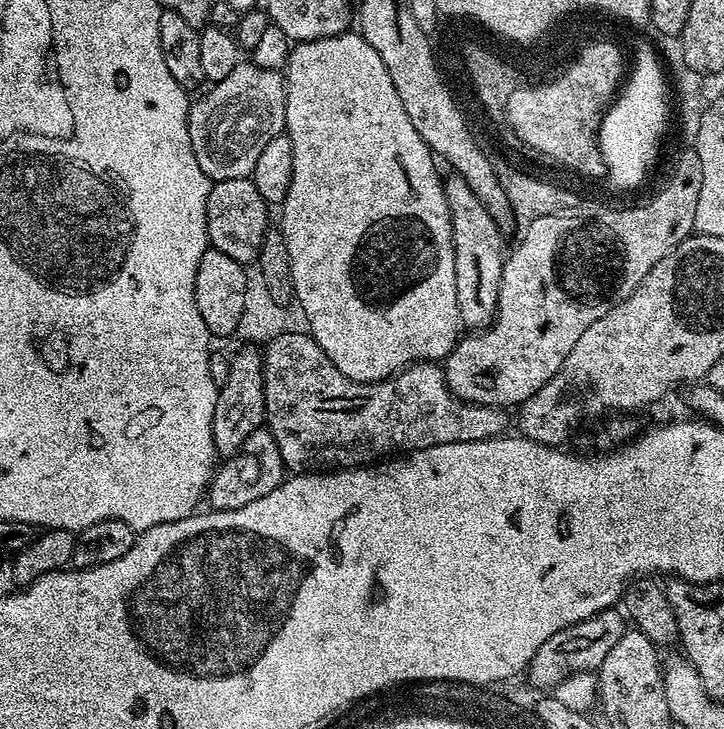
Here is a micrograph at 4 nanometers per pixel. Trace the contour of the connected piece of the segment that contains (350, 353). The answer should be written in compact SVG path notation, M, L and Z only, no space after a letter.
M347 30L337 36L324 37L321 40L297 43L288 53L288 62L283 69L282 75L284 89L286 90L286 122L284 126L286 135L288 135L290 142L294 146L294 174L290 182L290 190L286 194L282 205L284 213L280 216L278 228L286 238L286 250L290 250L294 300L297 305L300 303L300 308L304 311L305 318L308 319L307 331L316 339L318 346L322 346L326 358L330 358L330 362L334 362L334 366L338 366L338 370L342 375L350 378L356 384L377 384L380 380L388 380L397 372L405 371L409 366L415 366L421 362L443 361L456 347L456 341L461 335L460 328L462 329L462 317L458 306L456 283L454 282L454 242L452 241L450 210L447 206L447 196L444 193L445 181L441 177L436 177L437 161L434 159L434 153L426 146L422 134L418 134L418 130L414 130L414 122L410 122L410 114L406 114L406 106L402 106L402 98L398 98L398 90L394 90L394 82L390 82L390 74L386 74L386 65L382 62L382 58L378 58L378 50L374 50L374 46L370 46L370 42L366 42L359 31L356 30Z

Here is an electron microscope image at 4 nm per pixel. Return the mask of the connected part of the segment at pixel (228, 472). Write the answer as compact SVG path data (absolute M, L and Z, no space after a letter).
M261 426L246 438L246 442L242 442L235 454L217 467L212 483L206 489L206 500L218 512L238 510L242 506L250 506L250 502L258 502L258 498L266 498L266 494L270 494L270 490L277 488L284 479L286 469L278 442L274 442L274 434L267 427Z

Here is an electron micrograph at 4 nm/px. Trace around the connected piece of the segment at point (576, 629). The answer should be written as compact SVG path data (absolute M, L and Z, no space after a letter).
M616 608L599 612L588 619L564 627L557 634L552 634L546 642L542 642L538 653L534 654L526 669L526 677L528 676L532 687L546 692L555 689L568 675L597 671L627 628L625 615Z

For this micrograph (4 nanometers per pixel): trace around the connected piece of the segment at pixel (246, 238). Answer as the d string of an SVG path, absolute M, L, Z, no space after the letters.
M230 178L215 181L206 202L206 226L208 242L222 254L234 258L234 262L245 266L255 265L260 259L260 247L270 230L268 224L270 205L248 178Z

